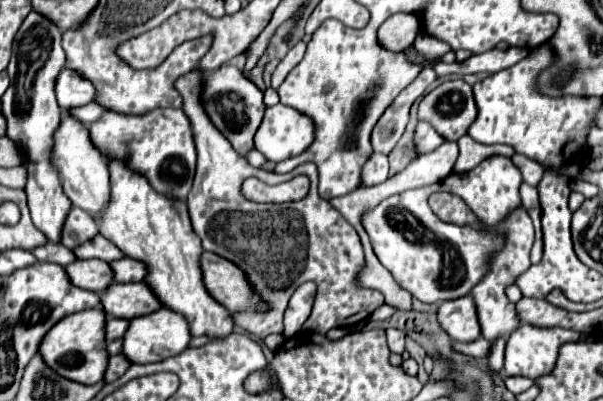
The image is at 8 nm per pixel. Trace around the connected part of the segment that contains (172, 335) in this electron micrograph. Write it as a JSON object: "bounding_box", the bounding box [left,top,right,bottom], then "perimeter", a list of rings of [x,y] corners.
{"bounding_box":[123,307,193,363],"perimeter":[[[165,307],[165,309],[159,309],[155,313],[149,313],[145,317],[137,317],[135,321],[131,321],[123,339],[123,353],[131,363],[157,363],[177,353],[183,353],[189,347],[191,339],[193,335],[189,333],[189,323],[185,321],[185,317]]]}

